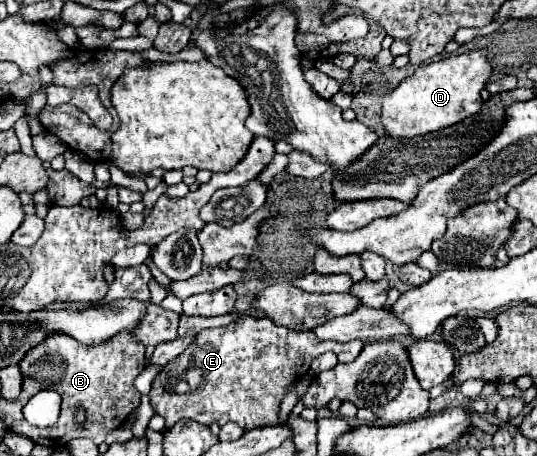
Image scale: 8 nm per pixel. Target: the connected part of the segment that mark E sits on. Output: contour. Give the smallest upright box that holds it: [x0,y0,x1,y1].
[150,315,362,429]

